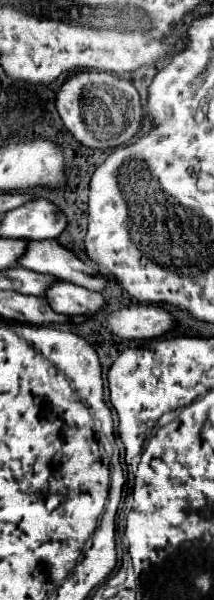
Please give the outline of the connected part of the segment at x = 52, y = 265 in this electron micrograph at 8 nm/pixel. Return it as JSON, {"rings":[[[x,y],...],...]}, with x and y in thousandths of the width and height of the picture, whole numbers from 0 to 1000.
{"rings":[[[252,398],[140,402],[131,418],[103,428],[93,442],[121,445],[121,448],[150,448],[168,455],[262,458],[290,468],[402,478],[421,485],[486,485],[505,478],[495,462],[411,458],[402,455],[402,438]]]}

